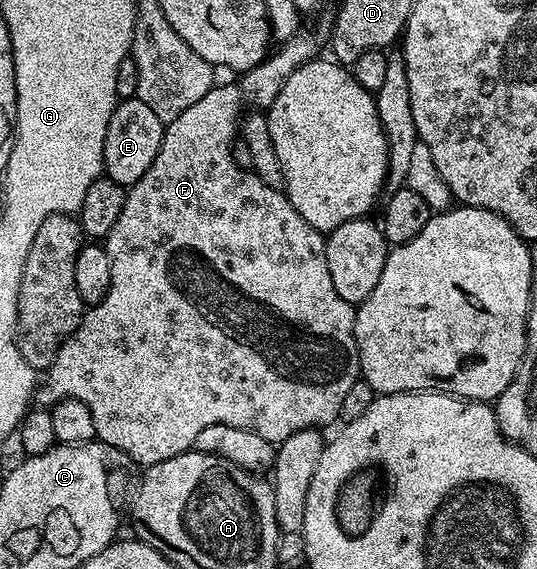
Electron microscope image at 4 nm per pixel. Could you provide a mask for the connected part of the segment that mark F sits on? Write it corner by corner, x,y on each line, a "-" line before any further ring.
326,24
316,29
300,27
287,41
282,42
268,56
262,65
246,70
236,81
227,81
224,85
215,83
211,90
201,99
188,107
177,119
165,125
161,147
157,151
157,159
127,189
125,207
121,207
121,216
113,223
113,231
105,238
105,248
109,255
109,263
113,267
113,279
109,283
109,295
99,305
92,305
86,310
81,323
75,328
75,334
57,351
57,359
45,371
44,379
37,389
37,401
40,406
50,407
56,401
72,397
81,399
85,407
93,415
93,427
98,440
107,445
117,447
125,456
130,457
136,466
156,465
165,459
173,459
177,455
188,452
194,446
197,434
204,427
228,425
241,427
245,431
253,431
253,435
261,435
261,439
278,443
289,439
297,431
324,427
330,421
340,420
341,402
349,387
360,380
359,348
355,342
356,306
345,303
337,291
333,291
333,279
329,275
329,263
325,263
324,234
314,229
289,203
286,192
266,186
252,170
242,170
234,162
233,151
240,132
241,118
248,111
266,111
271,108
273,99
285,87
289,75
297,71
305,63
316,60
320,56
319,48
329,41
329,29

